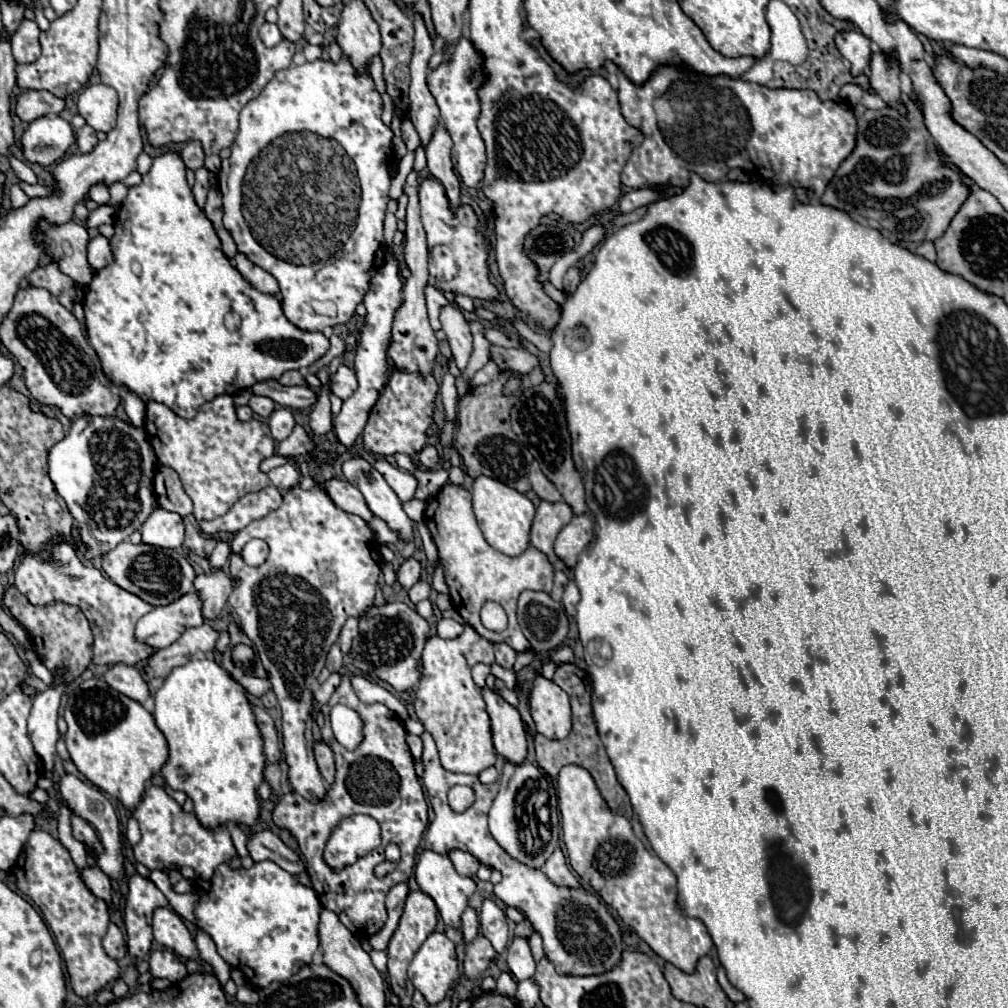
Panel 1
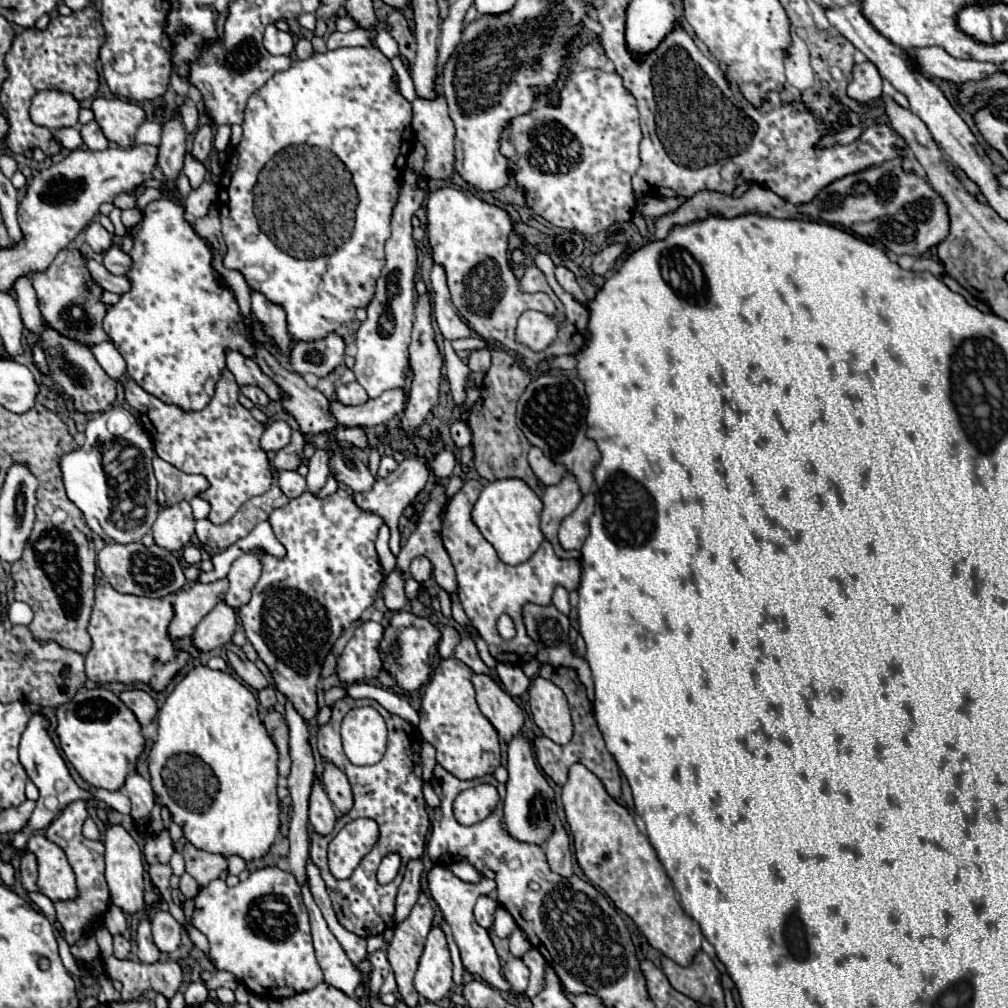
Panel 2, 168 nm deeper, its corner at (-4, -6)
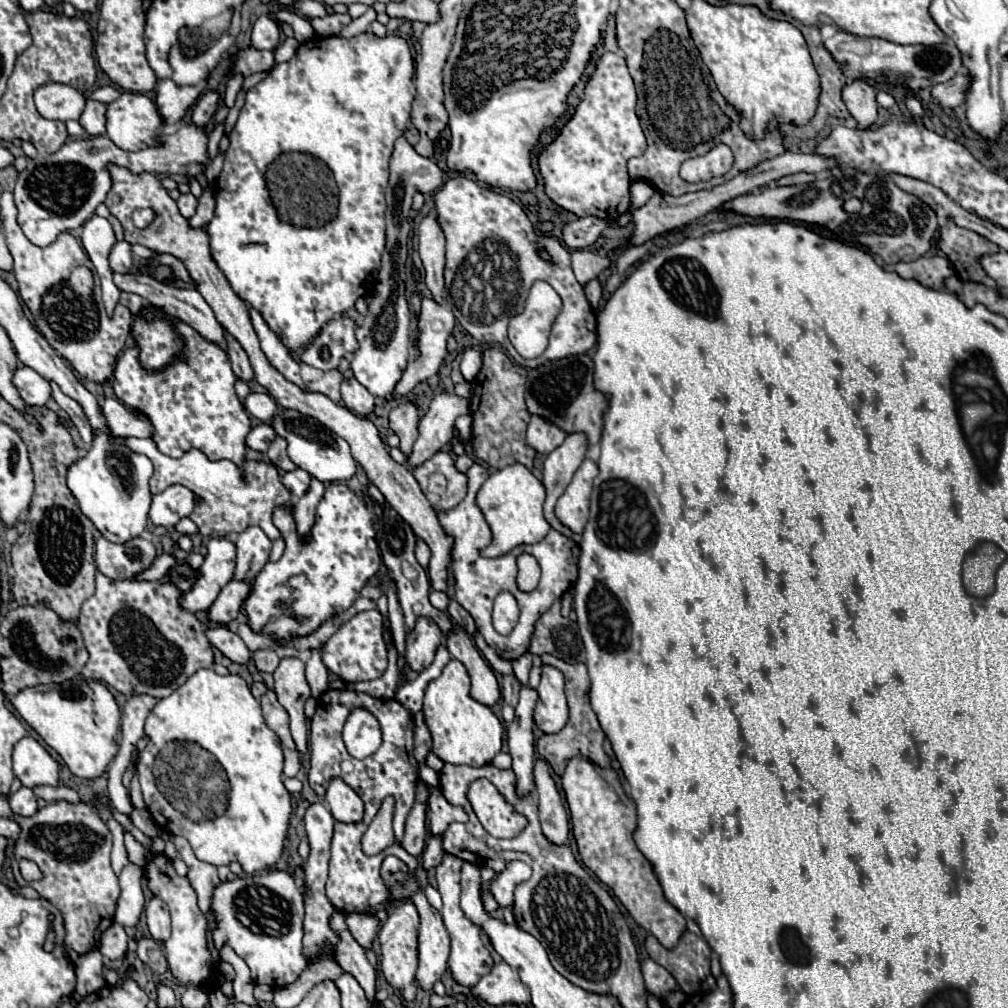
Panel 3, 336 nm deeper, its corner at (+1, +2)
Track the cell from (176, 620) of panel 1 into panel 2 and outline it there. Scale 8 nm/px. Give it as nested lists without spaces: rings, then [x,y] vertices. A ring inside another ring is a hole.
[[[217,580],[213,584],[191,584],[175,596],[173,620],[167,628],[173,642],[191,636],[195,626],[223,600],[227,592],[227,580]]]

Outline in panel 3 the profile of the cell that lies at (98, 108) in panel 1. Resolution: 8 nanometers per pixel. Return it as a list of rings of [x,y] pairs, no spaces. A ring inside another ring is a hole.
[[[124,92],[118,100],[108,104],[106,112],[106,128],[108,128],[108,138],[122,150],[144,150],[150,146],[160,146],[158,134],[160,128],[164,126],[164,118],[158,112],[158,106],[144,94],[136,92]]]

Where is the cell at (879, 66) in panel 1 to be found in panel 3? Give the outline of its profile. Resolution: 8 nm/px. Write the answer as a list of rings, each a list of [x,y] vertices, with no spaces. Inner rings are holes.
[[[946,222],[946,228],[940,228],[940,250],[950,258],[956,268],[958,278],[980,282],[996,288],[992,278],[982,270],[978,258],[984,254],[996,254],[1000,248],[986,240],[984,236],[958,228],[954,222]]]

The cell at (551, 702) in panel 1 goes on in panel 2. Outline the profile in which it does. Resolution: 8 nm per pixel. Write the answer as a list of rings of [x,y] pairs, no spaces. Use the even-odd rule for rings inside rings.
[[[535,676],[529,686],[529,706],[539,730],[555,744],[567,744],[573,736],[573,722],[567,698],[551,680]]]

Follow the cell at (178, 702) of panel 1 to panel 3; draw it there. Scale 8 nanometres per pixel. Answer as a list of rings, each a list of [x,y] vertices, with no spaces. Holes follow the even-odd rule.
[[[212,668],[198,670],[196,674],[192,674],[188,678],[186,684],[182,684],[178,690],[174,690],[168,698],[158,700],[156,708],[150,712],[150,716],[146,720],[146,736],[150,738],[150,742],[140,754],[138,780],[140,780],[140,786],[142,786],[142,796],[144,796],[146,808],[154,816],[154,820],[160,826],[162,832],[168,832],[172,836],[184,836],[190,842],[194,854],[202,862],[208,862],[208,864],[214,864],[214,866],[222,866],[222,864],[228,866],[230,862],[240,862],[240,866],[246,874],[254,874],[254,872],[262,872],[266,868],[272,868],[280,860],[280,856],[284,852],[284,840],[286,840],[286,834],[288,834],[288,826],[290,826],[290,816],[292,816],[292,796],[282,784],[284,754],[282,754],[280,738],[264,724],[260,702],[250,694],[248,684],[240,676],[234,676],[234,674],[220,676]],[[216,754],[222,754],[222,762],[218,762]]]

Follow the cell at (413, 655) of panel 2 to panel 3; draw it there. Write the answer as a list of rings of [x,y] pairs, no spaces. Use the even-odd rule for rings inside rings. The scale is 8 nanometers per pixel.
[[[418,618],[412,632],[406,636],[406,660],[416,672],[422,672],[434,662],[434,654],[442,644],[442,630],[430,618]]]

